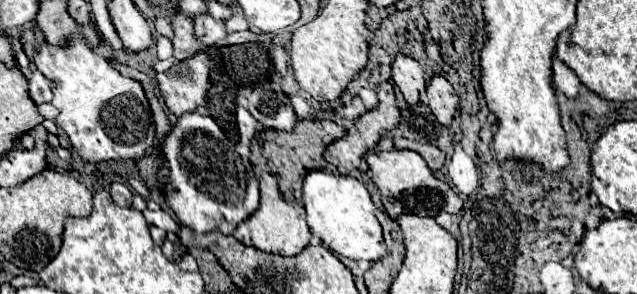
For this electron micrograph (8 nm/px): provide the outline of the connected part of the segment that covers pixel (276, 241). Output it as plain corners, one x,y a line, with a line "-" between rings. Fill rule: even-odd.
262,172
260,176
260,208
240,223
233,236
245,246
252,246
264,252
280,254
280,256
296,256
310,244
310,230
306,222
306,212
302,204
286,202
278,190
278,182
270,172

